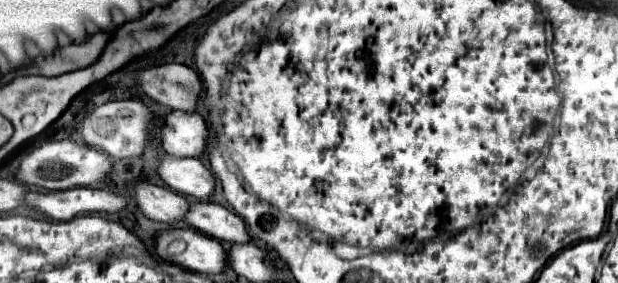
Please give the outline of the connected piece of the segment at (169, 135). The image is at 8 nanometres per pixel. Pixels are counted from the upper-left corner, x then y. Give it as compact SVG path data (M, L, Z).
M170 111L162 125L162 147L164 151L180 157L198 157L208 139L208 129L200 113L192 111Z

